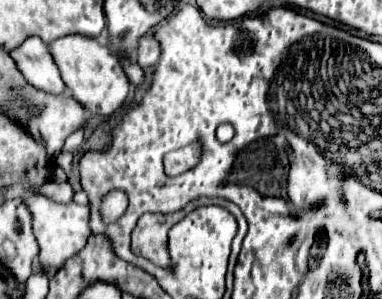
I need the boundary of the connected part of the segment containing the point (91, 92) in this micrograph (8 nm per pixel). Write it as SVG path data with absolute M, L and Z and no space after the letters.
M77 33L69 37L59 37L49 45L49 51L53 53L55 65L59 65L59 73L67 89L87 111L97 115L111 115L123 105L129 93L129 79L123 73L117 55L109 47L101 45L97 39L81 37Z

